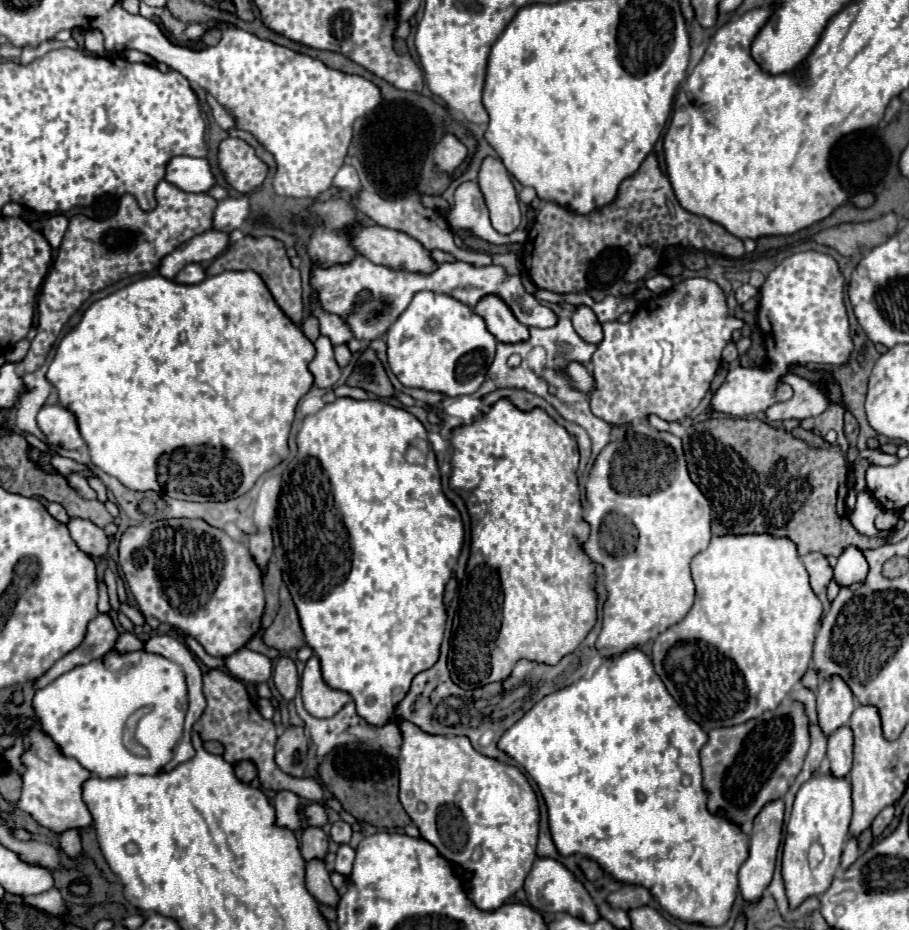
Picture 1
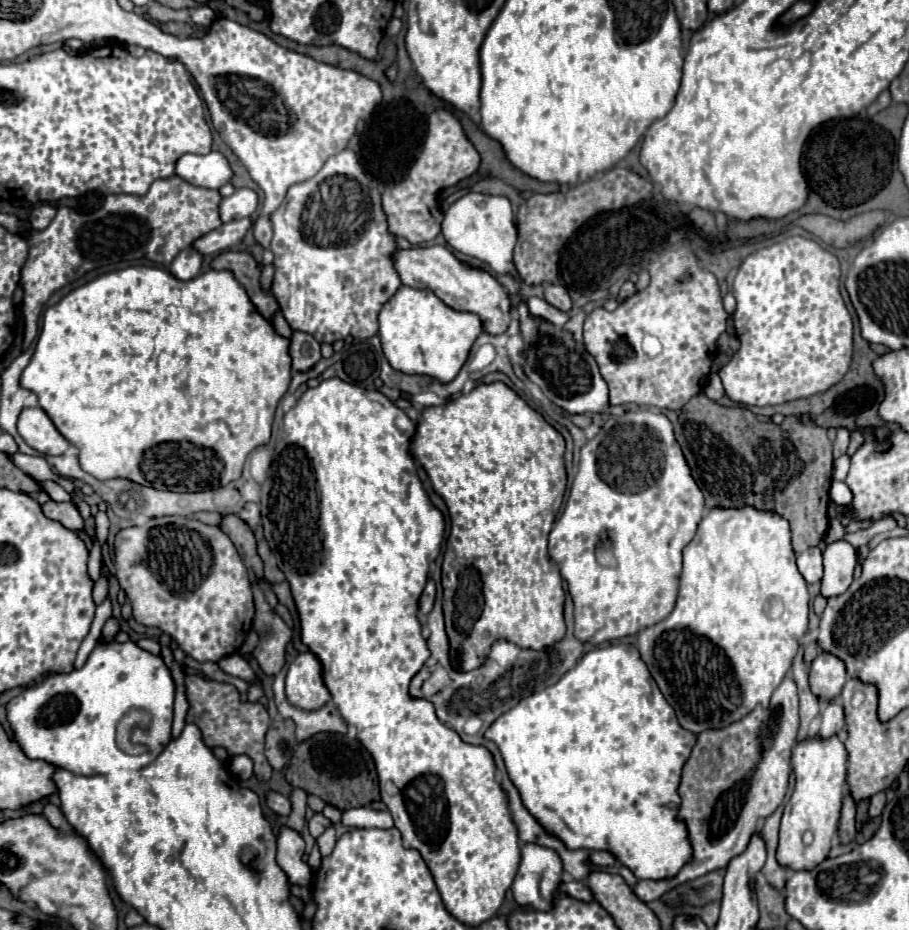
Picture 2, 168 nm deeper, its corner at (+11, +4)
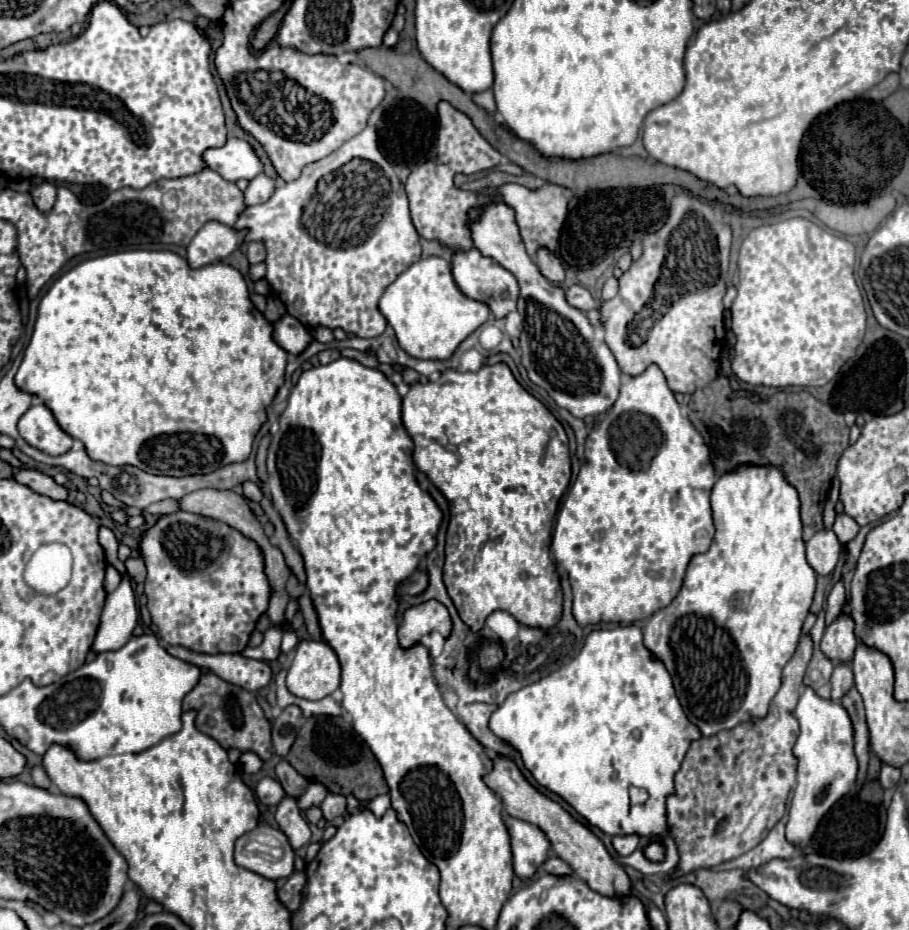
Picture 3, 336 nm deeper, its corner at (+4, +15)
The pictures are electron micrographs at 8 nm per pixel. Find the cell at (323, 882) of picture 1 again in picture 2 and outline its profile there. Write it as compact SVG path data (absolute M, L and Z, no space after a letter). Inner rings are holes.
M281 828L277 836L277 864L291 884L311 884L311 868L305 862L305 842L291 828Z

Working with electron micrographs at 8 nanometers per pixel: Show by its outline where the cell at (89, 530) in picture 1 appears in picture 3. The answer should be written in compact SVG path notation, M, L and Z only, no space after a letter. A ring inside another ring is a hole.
M18 469L12 479L16 479L18 483L30 487L32 491L40 493L40 495L46 495L50 499L58 499L58 501L64 501L68 497L66 489L62 485L58 485L52 477L36 471L36 469Z

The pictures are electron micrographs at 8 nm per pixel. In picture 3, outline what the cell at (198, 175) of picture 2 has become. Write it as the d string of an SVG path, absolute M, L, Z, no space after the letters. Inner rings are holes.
M228 139L228 143L220 149L208 149L204 159L212 171L228 181L250 181L264 171L264 165L258 159L254 147L244 139Z

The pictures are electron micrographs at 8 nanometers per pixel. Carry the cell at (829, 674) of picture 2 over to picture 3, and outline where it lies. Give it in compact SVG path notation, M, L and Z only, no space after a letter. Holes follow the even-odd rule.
M842 613L830 623L824 631L820 649L824 649L824 655L832 661L850 661L856 649L856 637L854 637L854 621L848 613Z

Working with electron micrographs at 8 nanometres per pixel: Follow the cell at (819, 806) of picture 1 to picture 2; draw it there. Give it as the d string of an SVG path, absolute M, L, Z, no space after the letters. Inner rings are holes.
M831 736L827 740L823 738L805 740L793 748L791 766L795 772L795 790L783 810L781 828L779 828L777 862L791 870L809 870L827 858L831 850L831 840L837 834L843 786L847 774L847 752L843 742L837 736ZM805 830L813 832L815 836L811 846L803 846L801 842L801 834Z

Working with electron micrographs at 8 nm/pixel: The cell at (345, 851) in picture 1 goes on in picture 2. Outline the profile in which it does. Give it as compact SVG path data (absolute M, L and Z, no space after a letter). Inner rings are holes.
M333 826L329 828L329 830L325 830L319 838L317 838L317 844L319 844L319 852L321 852L321 856L329 856L331 852L333 852L333 848L335 848L335 830L333 830Z

